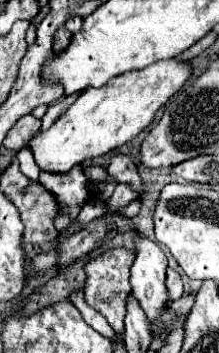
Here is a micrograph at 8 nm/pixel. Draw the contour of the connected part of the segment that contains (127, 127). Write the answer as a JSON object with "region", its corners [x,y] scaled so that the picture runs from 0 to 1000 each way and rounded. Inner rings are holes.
{"region":[[[763,167],[635,201],[580,201],[452,252],[397,246],[397,258],[352,275],[297,326],[279,326],[215,371],[178,371],[132,399],[178,479],[297,490],[333,467],[370,467],[598,399],[699,343],[717,309],[845,241],[872,207],[872,173]]]}

